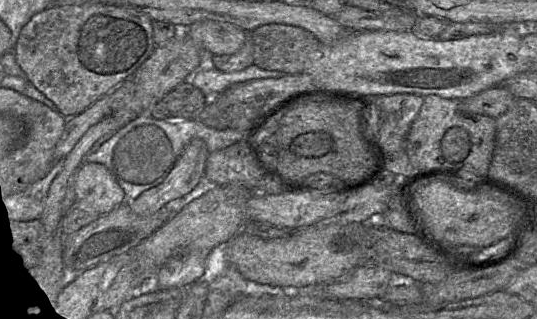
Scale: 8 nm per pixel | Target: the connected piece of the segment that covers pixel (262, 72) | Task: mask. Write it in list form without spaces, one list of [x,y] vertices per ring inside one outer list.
[[[251,65],[241,71],[226,73],[214,68],[202,68],[195,72],[187,83],[198,88],[208,98],[217,96],[231,85],[257,79],[279,78],[285,74]]]

